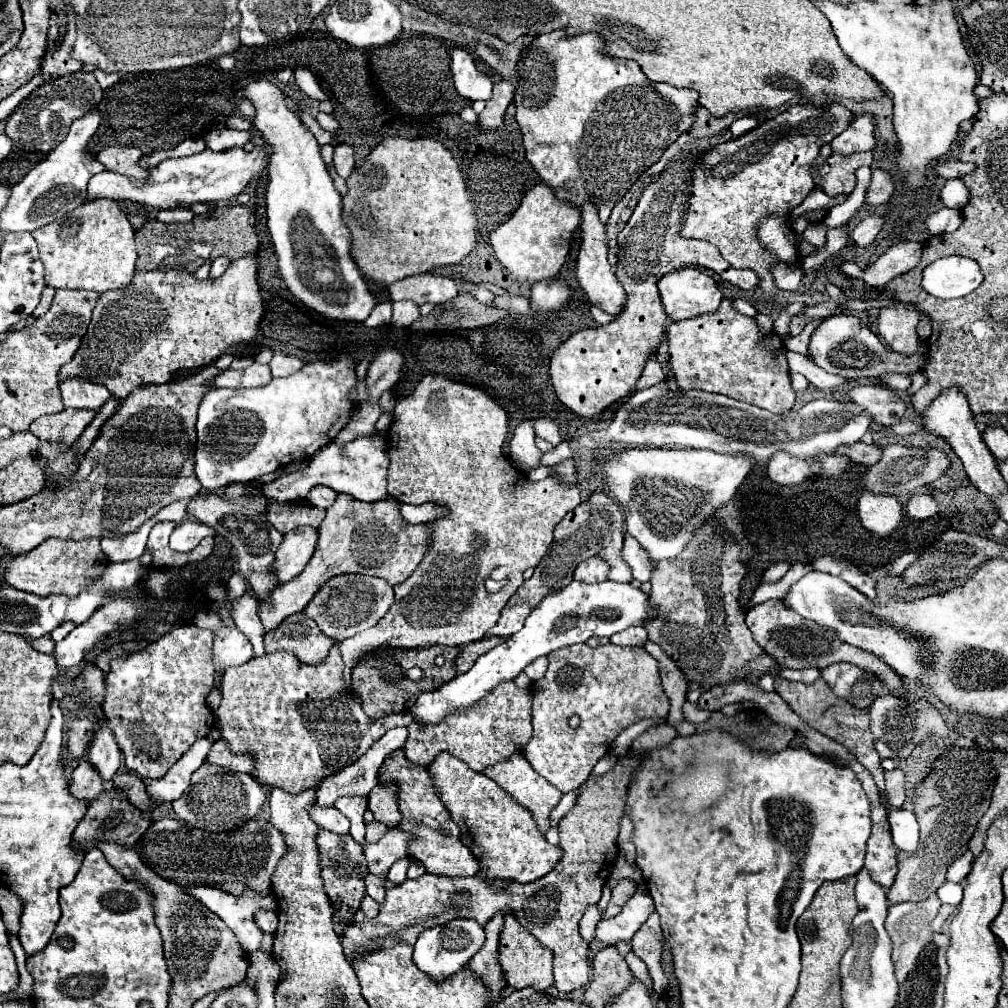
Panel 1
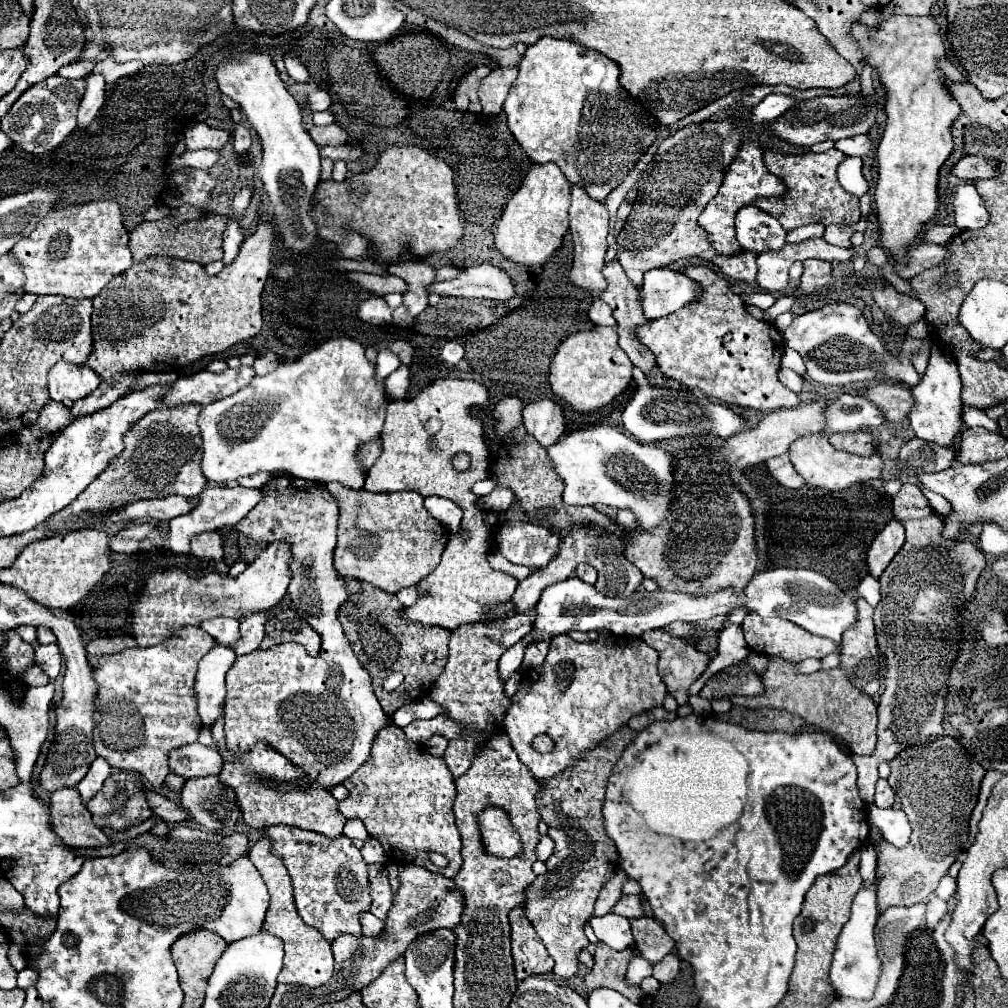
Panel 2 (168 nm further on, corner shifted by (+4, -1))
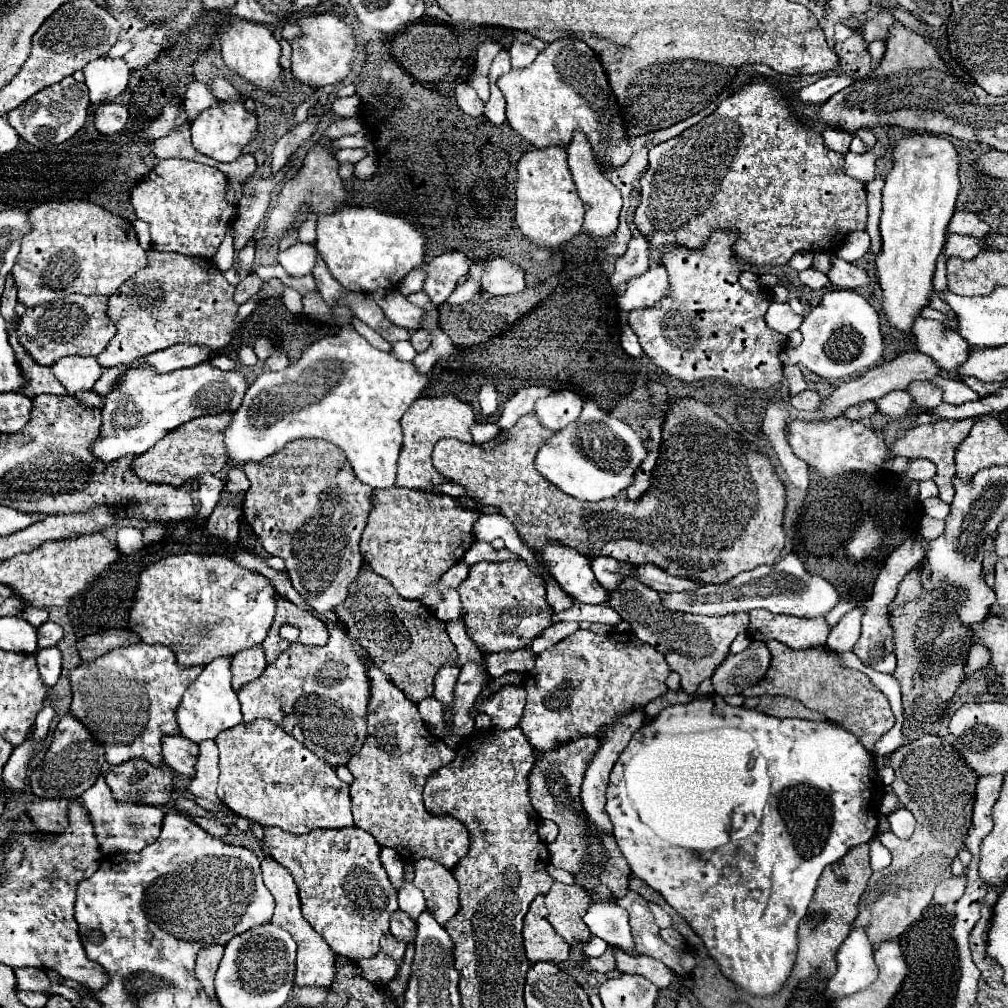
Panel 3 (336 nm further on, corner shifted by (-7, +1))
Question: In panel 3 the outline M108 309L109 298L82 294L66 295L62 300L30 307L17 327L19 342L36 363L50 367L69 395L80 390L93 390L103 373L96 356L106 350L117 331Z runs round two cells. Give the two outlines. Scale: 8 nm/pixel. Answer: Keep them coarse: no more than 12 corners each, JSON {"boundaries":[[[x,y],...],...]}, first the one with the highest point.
{"boundaries":[[[66,295],[26,309],[17,329],[36,363],[103,353],[109,298]],[[67,356],[50,367],[69,395],[93,390],[103,373],[96,357]]]}

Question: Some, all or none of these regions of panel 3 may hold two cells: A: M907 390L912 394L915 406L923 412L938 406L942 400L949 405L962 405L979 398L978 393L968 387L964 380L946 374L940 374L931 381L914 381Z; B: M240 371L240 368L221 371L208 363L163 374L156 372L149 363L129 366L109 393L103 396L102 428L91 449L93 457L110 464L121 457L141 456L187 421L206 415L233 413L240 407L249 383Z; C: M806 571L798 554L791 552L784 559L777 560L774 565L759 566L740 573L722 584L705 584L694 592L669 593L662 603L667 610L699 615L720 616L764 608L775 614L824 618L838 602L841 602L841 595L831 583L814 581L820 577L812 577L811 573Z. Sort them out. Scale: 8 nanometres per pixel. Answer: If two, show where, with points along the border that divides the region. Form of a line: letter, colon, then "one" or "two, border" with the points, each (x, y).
A: two, border (930, 382), (933, 382), (942, 390), (943, 399)
B: one
C: one

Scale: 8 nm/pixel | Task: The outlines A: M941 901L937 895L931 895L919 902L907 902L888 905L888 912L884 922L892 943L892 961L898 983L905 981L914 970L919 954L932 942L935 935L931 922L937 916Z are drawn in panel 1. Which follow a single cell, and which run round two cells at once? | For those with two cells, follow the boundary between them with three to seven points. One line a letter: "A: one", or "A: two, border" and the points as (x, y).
A: one

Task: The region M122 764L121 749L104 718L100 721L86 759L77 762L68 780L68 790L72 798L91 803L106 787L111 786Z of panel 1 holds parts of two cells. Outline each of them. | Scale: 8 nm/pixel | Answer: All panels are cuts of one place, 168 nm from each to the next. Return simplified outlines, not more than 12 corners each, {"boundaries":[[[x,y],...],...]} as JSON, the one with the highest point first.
{"boundaries":[[[105,718],[86,760],[111,786],[123,757]],[[86,759],[68,780],[72,798],[89,804],[106,788]]]}

